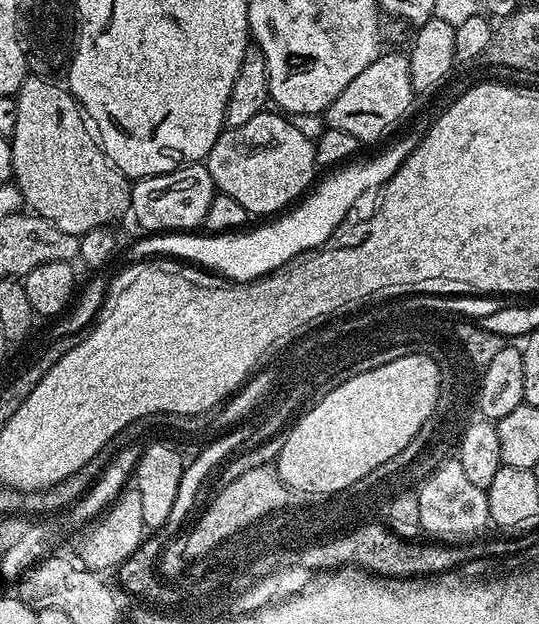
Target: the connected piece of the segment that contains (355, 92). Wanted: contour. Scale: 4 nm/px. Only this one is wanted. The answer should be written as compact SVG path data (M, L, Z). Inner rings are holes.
M383 53L331 101L331 105L323 113L328 126L343 129L343 133L351 133L358 144L377 143L405 114L413 103L415 92L411 85L411 65L408 54L389 55Z

